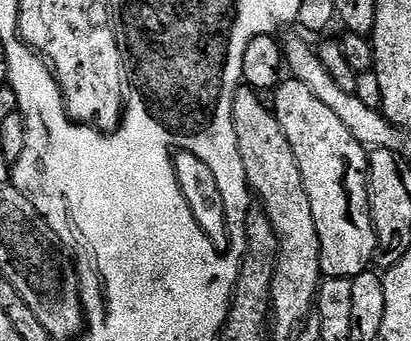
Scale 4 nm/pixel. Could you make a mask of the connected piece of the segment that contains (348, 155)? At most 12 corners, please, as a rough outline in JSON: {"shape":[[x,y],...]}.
{"shape":[[293,78],[273,114],[296,154],[323,277],[378,252],[370,158]]}

